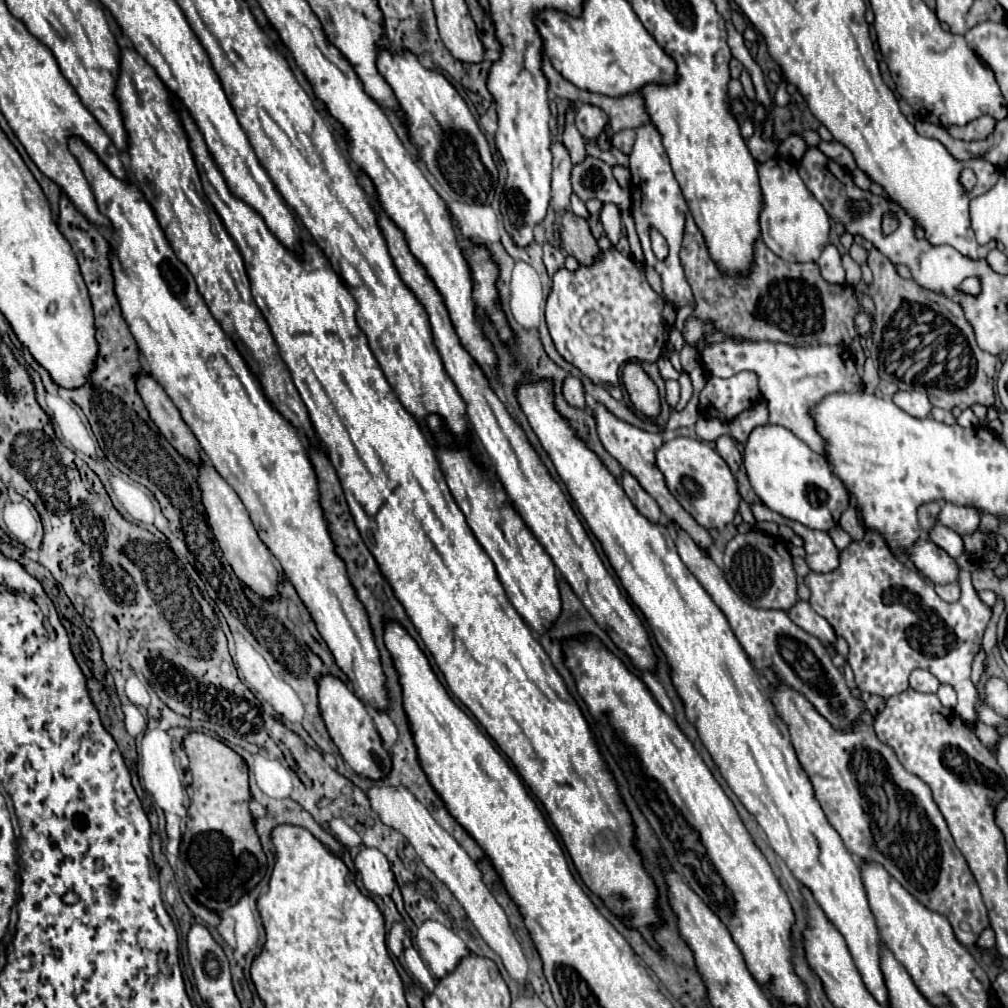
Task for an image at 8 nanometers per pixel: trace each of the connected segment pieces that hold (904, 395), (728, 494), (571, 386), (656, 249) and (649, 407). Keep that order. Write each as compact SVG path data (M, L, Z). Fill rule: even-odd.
M897 391L893 395L893 403L903 409L905 413L913 415L913 417L927 417L931 413L931 401L925 393L917 393L917 391Z
M675 437L657 451L657 467L665 475L667 487L681 507L705 529L723 529L733 523L739 509L739 487L721 455L705 441L691 437Z
M567 377L563 383L563 395L569 405L573 407L585 407L585 389L581 379L577 377Z
M651 229L651 247L653 247L653 253L655 253L657 259L665 259L665 257L667 257L667 251L669 251L667 241L665 241L665 237L663 237L659 231L655 231L655 229Z
M627 363L621 379L637 413L645 417L657 417L661 413L659 389L639 363Z

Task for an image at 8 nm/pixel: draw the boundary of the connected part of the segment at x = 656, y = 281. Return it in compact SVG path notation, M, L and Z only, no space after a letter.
M643 261L643 273L645 273L649 285L661 295L661 279L659 279L659 273L651 265L647 265L647 261Z

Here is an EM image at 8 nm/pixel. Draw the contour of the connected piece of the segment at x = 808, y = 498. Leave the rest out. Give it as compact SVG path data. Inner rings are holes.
M761 425L749 433L743 463L757 497L773 511L799 521L811 529L829 531L837 525L843 509L849 507L849 493L843 481L829 469L819 453L813 453L799 437L781 425Z

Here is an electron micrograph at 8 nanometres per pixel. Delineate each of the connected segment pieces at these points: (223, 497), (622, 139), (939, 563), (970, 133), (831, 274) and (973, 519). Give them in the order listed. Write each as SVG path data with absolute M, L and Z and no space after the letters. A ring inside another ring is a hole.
M205 459L197 465L197 485L201 491L201 503L207 511L207 523L213 529L213 535L237 577L241 577L241 581L245 581L245 585L249 585L251 589L257 589L261 597L273 597L273 593L277 593L279 569L267 545L257 537L257 531L249 521L249 513L245 513L245 507L241 505L241 499L237 497L233 487Z
M623 129L621 133L615 133L615 135L611 137L611 145L613 145L615 149L619 149L621 153L629 155L631 149L633 149L633 141L635 141L635 137L637 137L635 129Z
M919 537L907 549L907 557L913 561L919 573L925 575L935 585L955 583L959 579L959 567L955 559L925 537Z
M983 115L965 127L949 127L949 135L953 135L955 139L961 139L961 141L979 141L979 139L985 139L987 135L993 133L995 123L997 121L993 117Z
M827 245L821 253L821 257L817 259L817 265L821 269L821 275L825 277L825 281L829 283L845 283L845 269L841 265L841 255L837 251L835 245Z
M945 503L939 513L939 523L953 529L961 537L971 535L979 527L979 511L973 507L959 507L953 503Z

